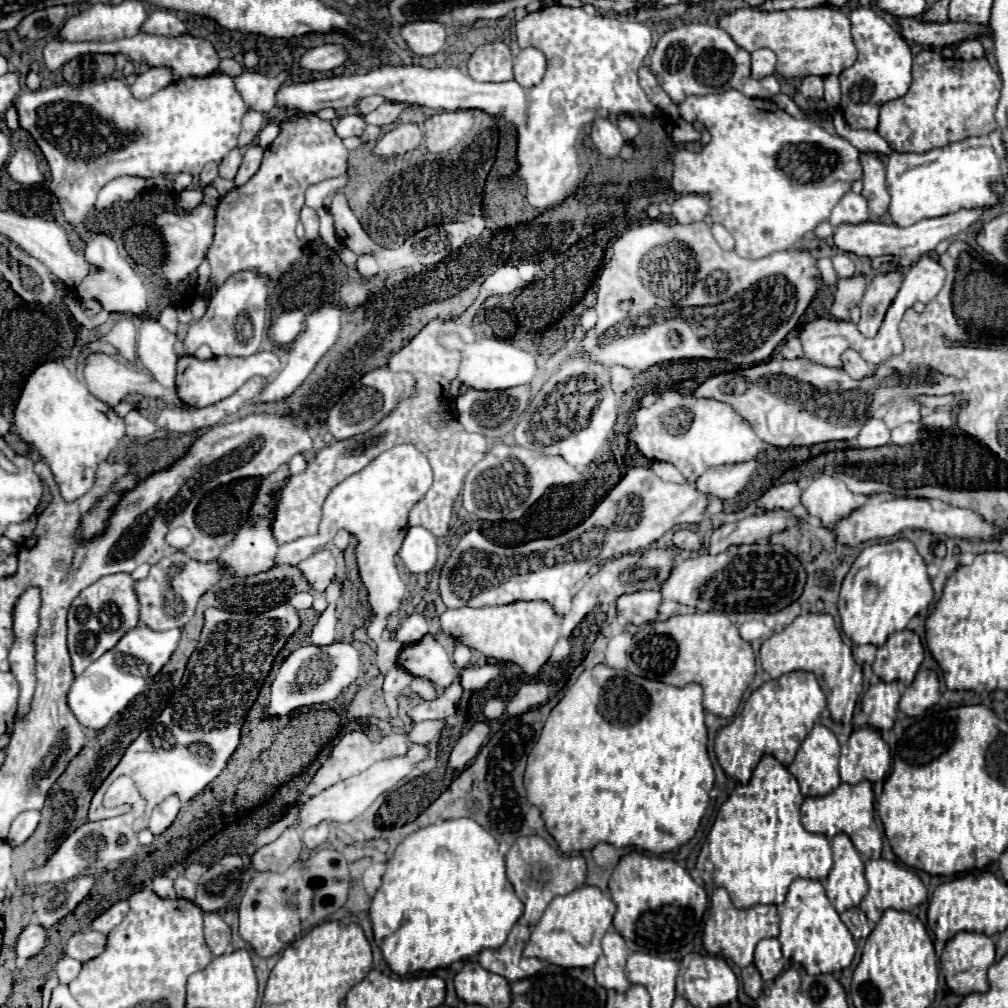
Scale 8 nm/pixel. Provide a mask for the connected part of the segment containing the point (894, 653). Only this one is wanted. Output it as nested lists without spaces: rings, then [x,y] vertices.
[[[901,630],[889,636],[885,646],[877,650],[877,660],[873,662],[873,672],[883,682],[899,680],[909,686],[923,662],[921,638],[911,630]]]

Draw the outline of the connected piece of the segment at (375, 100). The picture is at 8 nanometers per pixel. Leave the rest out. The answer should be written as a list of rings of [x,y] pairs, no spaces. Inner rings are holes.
[[[367,96],[367,98],[363,98],[359,104],[357,104],[357,110],[359,110],[359,114],[369,114],[369,112],[373,112],[377,106],[381,106],[385,102],[385,98],[383,96]]]

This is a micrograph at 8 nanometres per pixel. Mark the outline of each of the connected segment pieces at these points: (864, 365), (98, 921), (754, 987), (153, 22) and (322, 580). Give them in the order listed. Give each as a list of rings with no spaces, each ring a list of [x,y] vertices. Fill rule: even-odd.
[[[845,350],[843,354],[841,354],[841,362],[843,362],[843,370],[849,374],[849,376],[853,376],[853,378],[865,378],[865,376],[871,376],[873,372],[875,372],[875,366],[873,364],[869,364],[869,362],[865,362],[855,350]]]
[[[119,900],[119,902],[115,902],[109,910],[105,910],[101,916],[97,916],[97,918],[91,922],[91,930],[97,930],[97,932],[101,932],[101,934],[109,934],[109,932],[125,918],[127,912],[129,912],[127,900]]]
[[[747,966],[741,970],[741,980],[743,980],[743,990],[751,996],[751,998],[759,998],[761,990],[763,990],[763,980],[761,974],[755,966]]]
[[[153,10],[141,24],[141,32],[159,36],[181,36],[185,32],[183,22],[171,10]]]
[[[319,550],[315,554],[311,554],[309,558],[301,560],[297,564],[297,568],[303,572],[303,576],[307,578],[307,582],[311,584],[311,588],[315,592],[325,592],[327,586],[335,580],[337,576],[337,562],[335,556],[329,550]]]

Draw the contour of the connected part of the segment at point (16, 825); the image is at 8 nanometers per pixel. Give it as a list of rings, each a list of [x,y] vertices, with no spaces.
[[[27,810],[27,812],[21,812],[13,824],[11,824],[11,830],[9,830],[9,844],[11,846],[17,846],[17,844],[23,844],[37,828],[39,824],[39,818],[41,814],[37,810]]]

